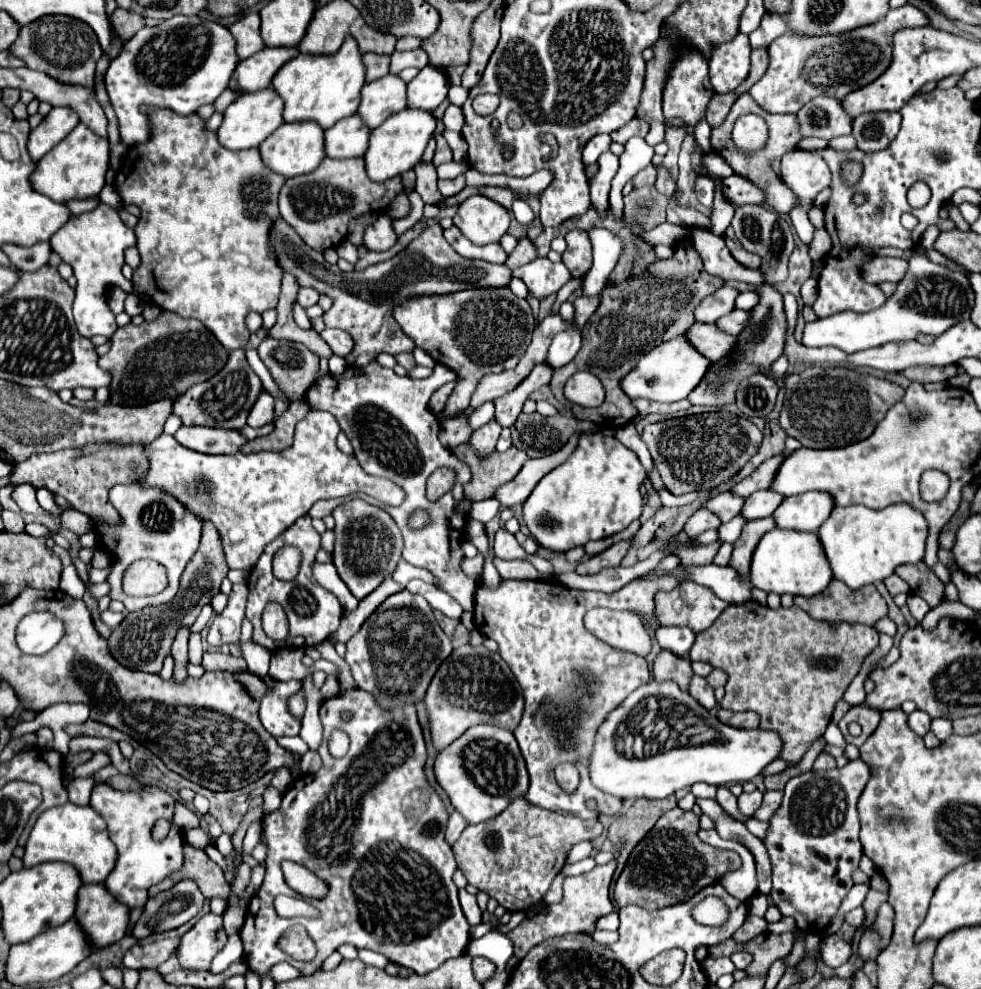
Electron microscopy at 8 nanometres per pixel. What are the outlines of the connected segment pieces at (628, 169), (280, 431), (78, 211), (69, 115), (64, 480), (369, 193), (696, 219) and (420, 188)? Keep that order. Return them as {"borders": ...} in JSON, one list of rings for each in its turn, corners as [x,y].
{"borders":[[[[631,137],[625,143],[625,151],[621,155],[621,167],[611,181],[611,195],[609,195],[609,205],[617,217],[621,217],[623,213],[623,195],[621,195],[623,185],[629,179],[633,179],[643,167],[647,167],[651,159],[653,159],[653,147],[649,147],[645,139]]],[[[293,401],[289,411],[283,413],[283,417],[279,417],[279,421],[275,423],[275,429],[265,435],[265,437],[257,437],[253,441],[247,441],[240,451],[250,454],[256,451],[283,451],[293,443],[293,431],[295,425],[307,415],[307,405],[303,405],[301,401]]],[[[93,197],[93,199],[89,199],[89,201],[67,201],[65,205],[69,207],[71,215],[73,215],[73,217],[77,217],[77,215],[83,215],[83,213],[87,213],[87,211],[95,209],[97,201],[99,201],[99,199],[97,199],[97,197]]],[[[53,107],[51,113],[29,133],[27,151],[29,151],[31,159],[39,161],[63,137],[67,137],[77,123],[79,123],[79,117],[75,111],[71,111],[67,107]]],[[[89,445],[87,449],[35,453],[23,463],[13,463],[9,485],[29,483],[35,487],[45,487],[53,493],[63,495],[77,511],[89,517],[117,521],[117,513],[111,507],[107,493],[115,483],[135,483],[135,477],[139,477],[139,473],[147,469],[147,461],[143,461],[143,449],[143,445]]],[[[325,157],[321,165],[293,179],[287,179],[279,193],[279,211],[281,217],[295,227],[299,237],[313,249],[325,251],[329,247],[337,247],[347,237],[347,223],[351,217],[367,213],[367,211],[383,211],[389,203],[403,191],[399,177],[375,183],[363,171],[363,159],[329,159]]],[[[669,203],[667,207],[667,221],[683,227],[699,227],[699,229],[711,229],[711,219],[701,215],[697,209],[679,207],[677,203]]],[[[419,161],[413,169],[417,173],[417,187],[415,191],[423,197],[425,203],[437,203],[443,197],[437,193],[437,169],[433,163]]]]}

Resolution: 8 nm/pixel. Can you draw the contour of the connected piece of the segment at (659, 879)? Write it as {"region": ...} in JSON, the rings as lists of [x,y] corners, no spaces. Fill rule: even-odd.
{"region":[[[679,807],[667,811],[631,851],[627,865],[613,889],[617,907],[621,909],[627,905],[637,905],[647,911],[671,907],[689,901],[703,887],[713,885],[725,873],[741,867],[741,859],[737,853],[715,849],[703,843],[697,837],[697,831],[699,831],[699,817],[693,811],[683,811]],[[677,857],[679,857],[679,869],[677,869]]]}

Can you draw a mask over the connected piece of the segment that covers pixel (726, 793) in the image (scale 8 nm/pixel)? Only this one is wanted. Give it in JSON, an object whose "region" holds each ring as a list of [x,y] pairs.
{"region":[[[719,787],[719,789],[717,789],[717,801],[719,801],[719,805],[721,805],[727,813],[735,815],[735,817],[741,819],[741,821],[747,821],[747,817],[739,813],[739,809],[737,809],[737,797],[729,791],[729,787]]]}

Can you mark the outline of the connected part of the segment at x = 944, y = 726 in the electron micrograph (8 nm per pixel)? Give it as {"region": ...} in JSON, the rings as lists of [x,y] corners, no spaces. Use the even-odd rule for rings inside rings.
{"region":[[[933,719],[931,731],[937,735],[937,739],[947,739],[951,735],[951,719]]]}

